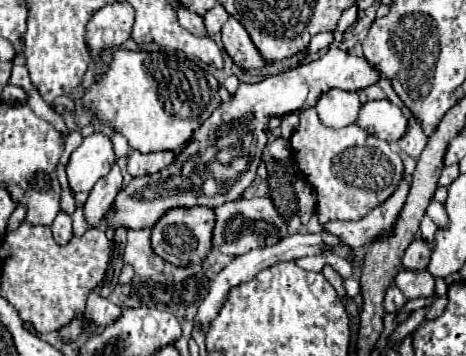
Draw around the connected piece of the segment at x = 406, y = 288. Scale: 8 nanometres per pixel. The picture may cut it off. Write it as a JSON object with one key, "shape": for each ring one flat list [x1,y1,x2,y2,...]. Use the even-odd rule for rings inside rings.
{"shape":[[402,269,394,281,394,285,408,297,430,297,434,293,434,277,428,271,408,271]]}

